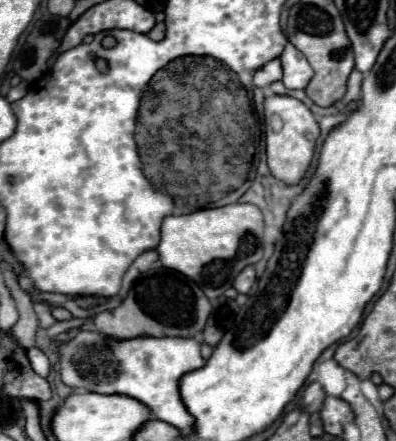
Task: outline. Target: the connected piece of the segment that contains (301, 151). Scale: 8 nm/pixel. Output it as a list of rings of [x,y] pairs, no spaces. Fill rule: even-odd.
[[[275,94],[275,96],[265,98],[267,164],[275,178],[279,178],[285,184],[297,184],[311,164],[317,136],[319,136],[317,120],[303,102],[299,102],[297,98],[291,98],[287,94],[283,94],[283,96]],[[275,120],[283,120],[283,126],[277,132],[275,132]]]

